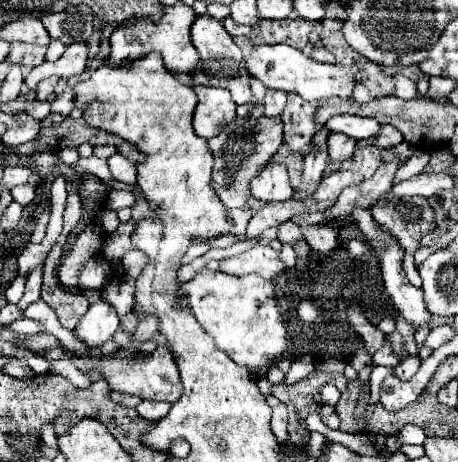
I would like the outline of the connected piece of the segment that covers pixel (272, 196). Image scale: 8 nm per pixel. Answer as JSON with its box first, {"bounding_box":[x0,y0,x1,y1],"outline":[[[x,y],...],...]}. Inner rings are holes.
{"bounding_box":[249,163,293,201],"outline":[[[271,163],[249,183],[251,195],[263,201],[287,201],[293,193],[285,165]]]}

